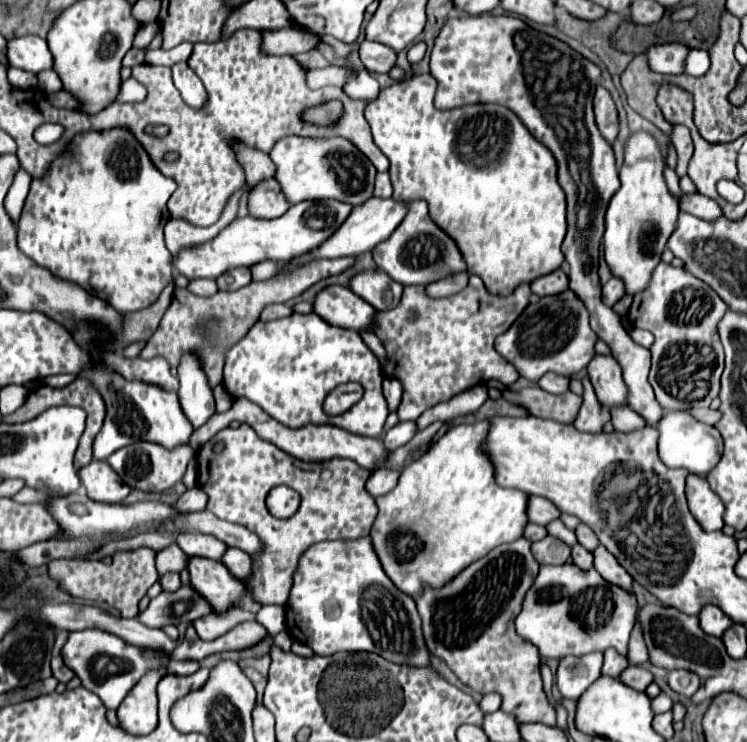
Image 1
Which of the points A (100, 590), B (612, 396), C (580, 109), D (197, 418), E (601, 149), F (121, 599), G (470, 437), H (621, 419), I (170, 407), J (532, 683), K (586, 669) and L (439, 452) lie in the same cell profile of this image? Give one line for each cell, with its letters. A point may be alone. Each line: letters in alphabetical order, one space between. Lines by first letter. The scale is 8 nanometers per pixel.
A F
B
C E
D
G L
H
I
J
K

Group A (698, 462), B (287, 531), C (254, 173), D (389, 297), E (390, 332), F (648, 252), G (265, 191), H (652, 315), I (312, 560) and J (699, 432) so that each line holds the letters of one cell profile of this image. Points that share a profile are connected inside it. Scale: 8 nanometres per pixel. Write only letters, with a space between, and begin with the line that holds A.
A J
B
C
D
E
F
G
H
I

